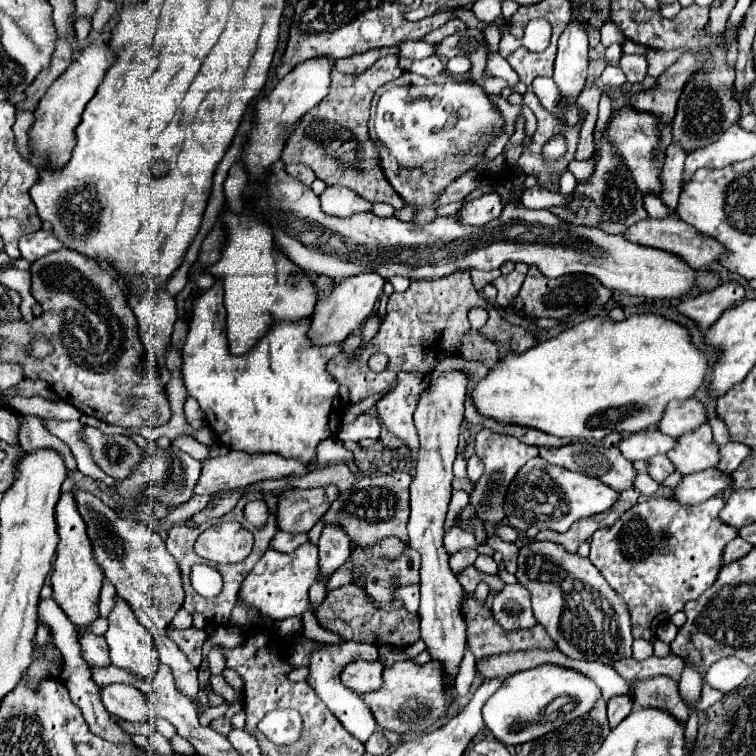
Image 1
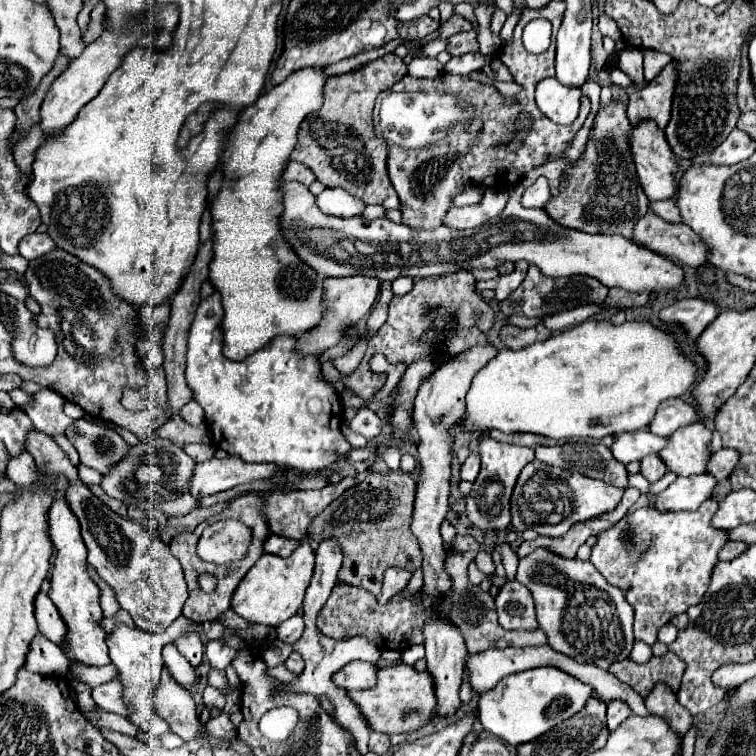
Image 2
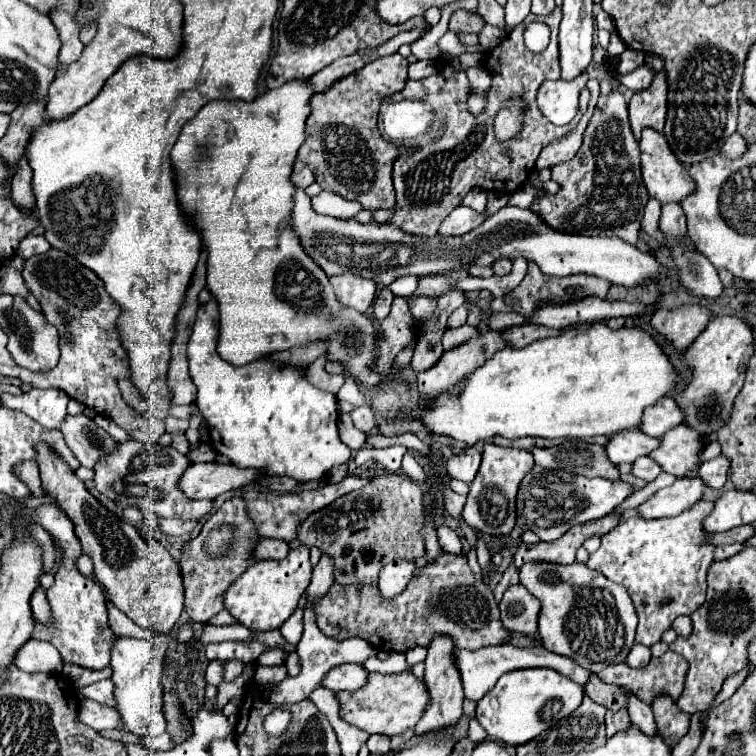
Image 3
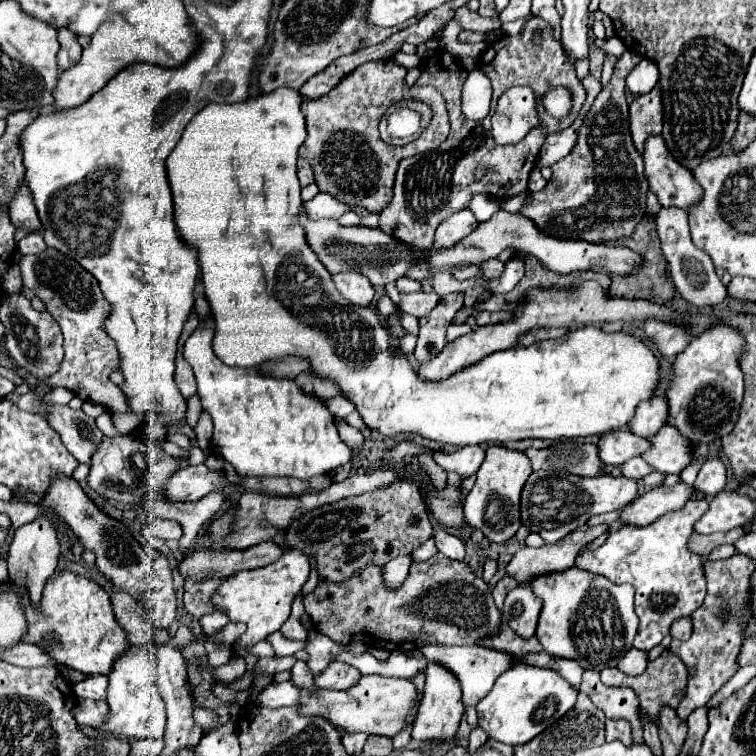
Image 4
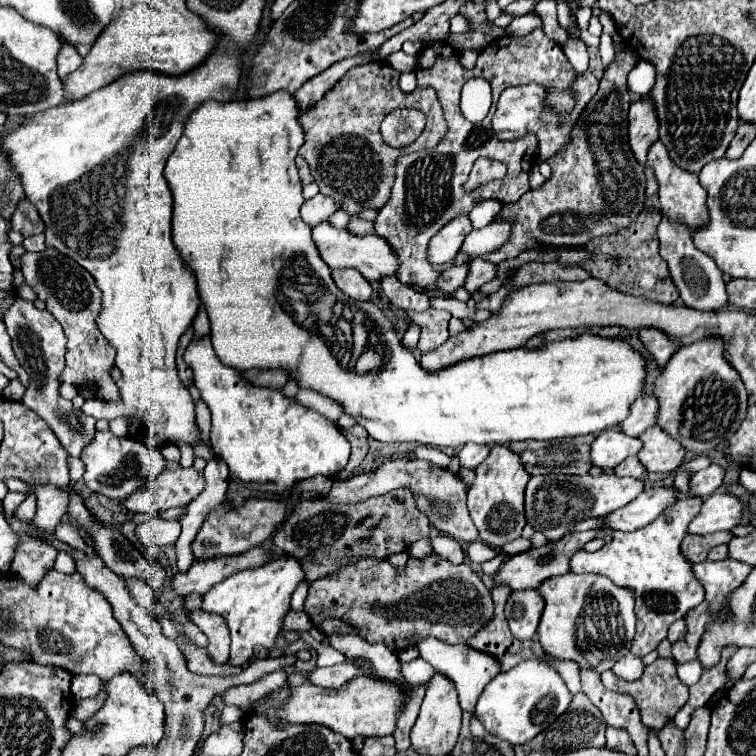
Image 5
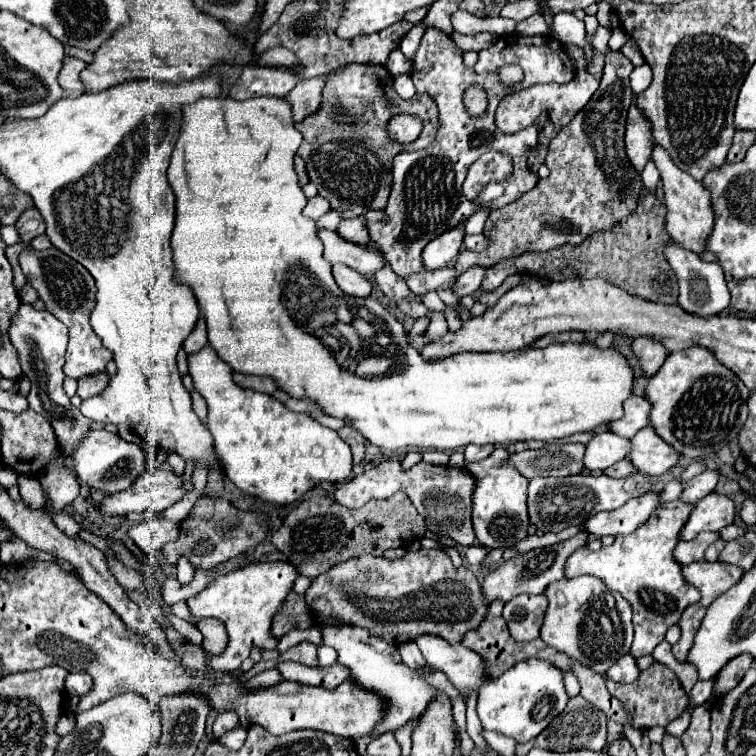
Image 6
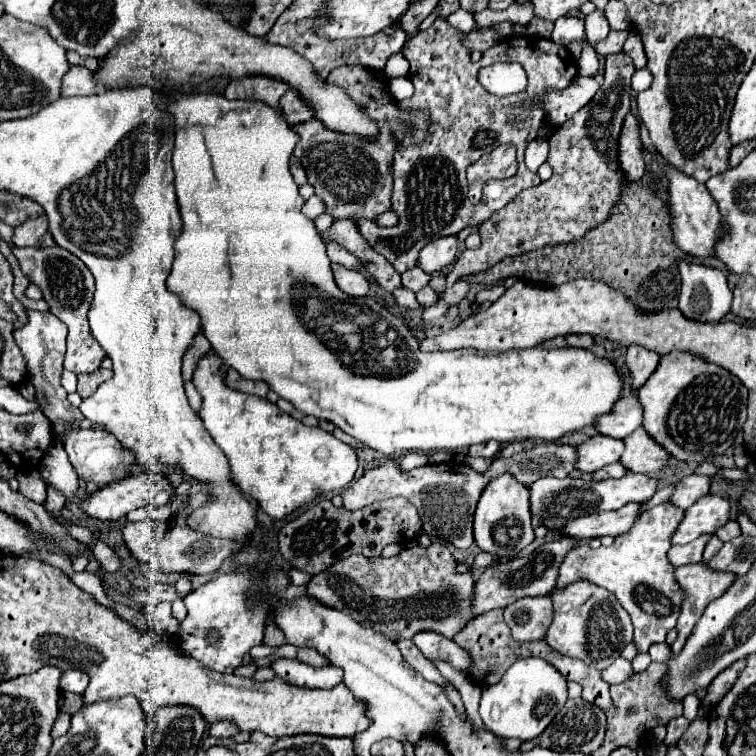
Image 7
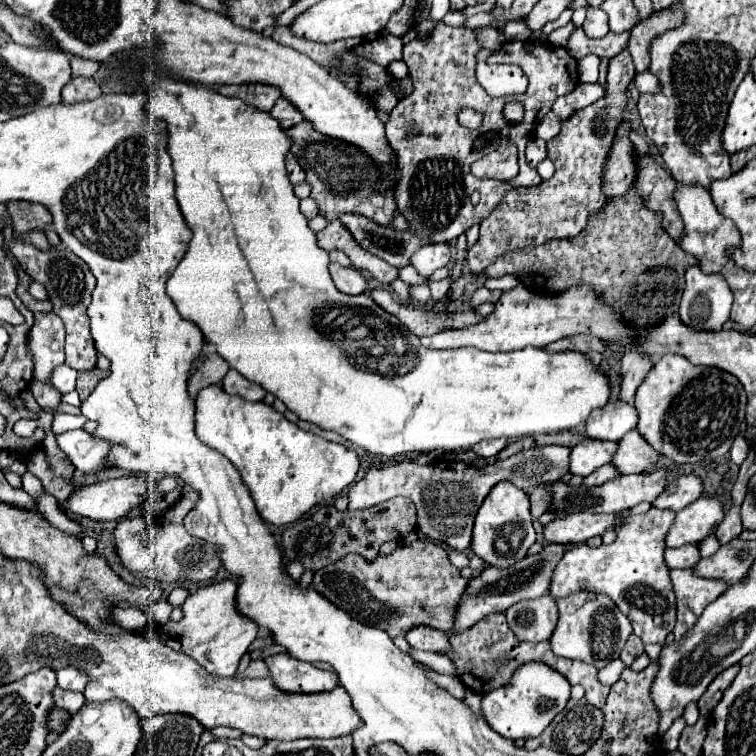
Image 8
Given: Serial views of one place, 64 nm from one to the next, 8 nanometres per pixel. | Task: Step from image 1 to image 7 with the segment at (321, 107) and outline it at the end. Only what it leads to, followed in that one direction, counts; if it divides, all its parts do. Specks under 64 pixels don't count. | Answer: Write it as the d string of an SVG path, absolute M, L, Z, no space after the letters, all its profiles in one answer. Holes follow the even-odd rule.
M340 66L326 78L328 84L336 84L348 92L352 102L364 110L378 126L378 134L372 138L332 132L324 128L320 120L312 118L308 122L294 124L292 128L300 134L300 142L294 148L294 156L300 158L308 182L316 188L316 196L326 202L326 212L334 218L368 218L374 220L378 214L390 210L392 194L392 156L396 146L404 144L406 136L400 122L412 122L418 132L412 136L414 144L422 144L428 136L430 116L428 112L404 112L394 96L388 92L388 80L378 76L378 72L360 66Z

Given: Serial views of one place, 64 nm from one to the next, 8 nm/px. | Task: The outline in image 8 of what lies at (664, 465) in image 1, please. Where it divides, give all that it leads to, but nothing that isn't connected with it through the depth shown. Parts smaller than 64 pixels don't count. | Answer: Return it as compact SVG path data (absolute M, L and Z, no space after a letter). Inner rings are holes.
M606 464L606 466L600 466L596 472L592 472L590 476L584 478L584 486L598 486L598 484L604 484L612 478L618 478L620 472L618 468L614 468L614 464Z

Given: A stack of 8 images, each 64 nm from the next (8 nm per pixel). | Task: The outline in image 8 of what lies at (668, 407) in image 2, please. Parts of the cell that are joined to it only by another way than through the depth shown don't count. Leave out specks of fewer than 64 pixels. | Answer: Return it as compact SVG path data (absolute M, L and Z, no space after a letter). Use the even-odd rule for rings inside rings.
M616 374L616 392L612 394L610 402L604 408L594 410L586 422L586 434L590 438L618 442L620 436L636 428L636 420L638 420L636 406L620 400L618 392L620 392L620 380Z

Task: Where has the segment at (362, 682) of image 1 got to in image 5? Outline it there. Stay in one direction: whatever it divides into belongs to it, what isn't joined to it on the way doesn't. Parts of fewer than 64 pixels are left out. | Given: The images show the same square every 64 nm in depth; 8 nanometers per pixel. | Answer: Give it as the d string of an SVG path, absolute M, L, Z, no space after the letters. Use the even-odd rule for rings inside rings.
M334 664L328 668L316 668L310 674L310 682L314 686L322 686L322 688L342 688L344 684L348 684L348 680L356 678L360 674L360 670L354 664Z

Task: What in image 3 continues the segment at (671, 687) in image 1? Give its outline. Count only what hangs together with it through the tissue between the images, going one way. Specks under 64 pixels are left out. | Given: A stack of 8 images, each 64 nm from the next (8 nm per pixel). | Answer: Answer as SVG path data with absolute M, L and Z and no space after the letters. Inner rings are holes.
M656 696L652 700L652 712L660 734L670 746L674 746L690 730L690 716L678 708L670 696Z

